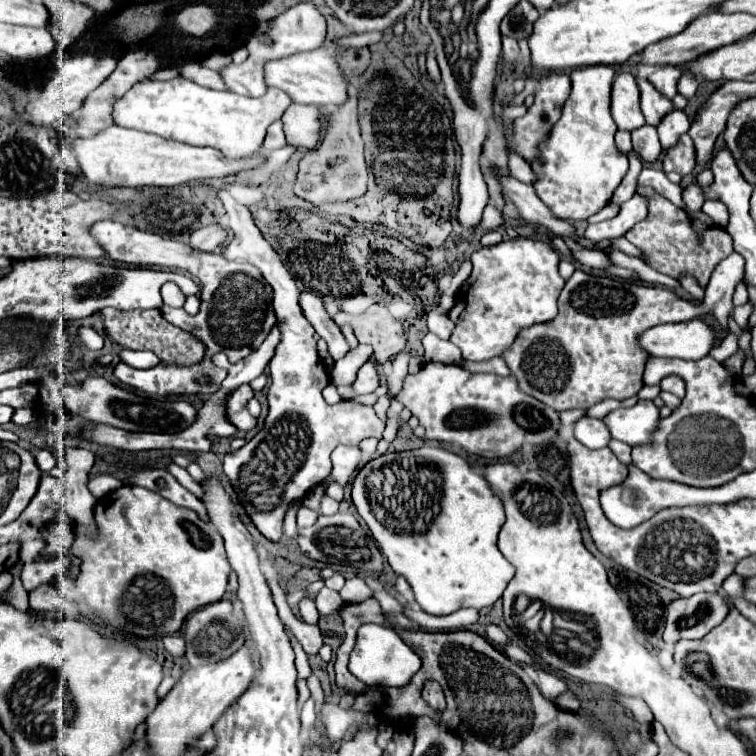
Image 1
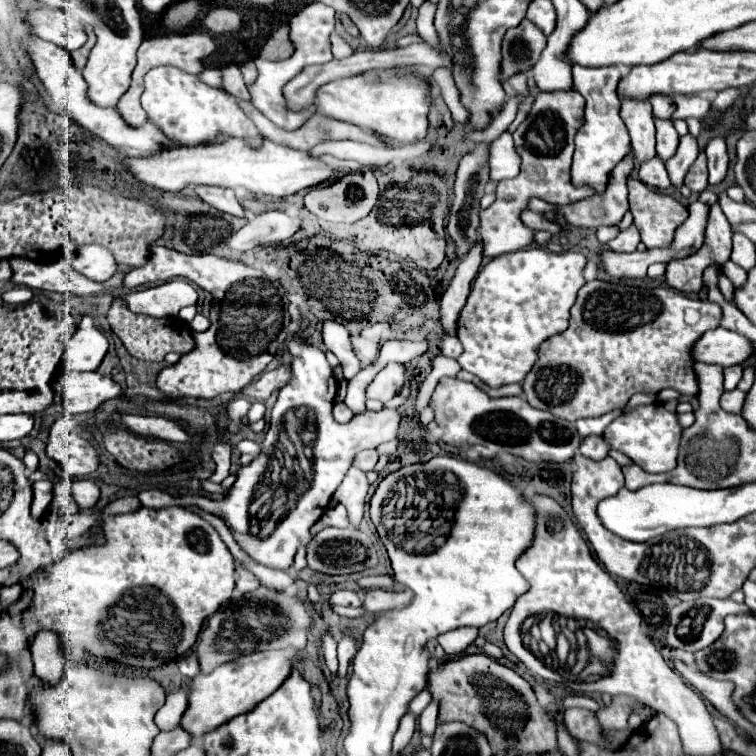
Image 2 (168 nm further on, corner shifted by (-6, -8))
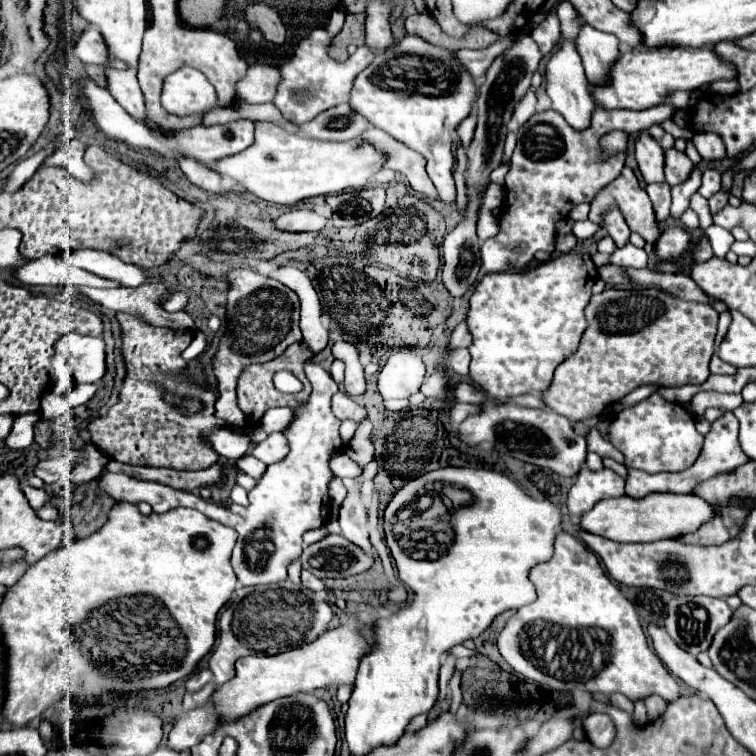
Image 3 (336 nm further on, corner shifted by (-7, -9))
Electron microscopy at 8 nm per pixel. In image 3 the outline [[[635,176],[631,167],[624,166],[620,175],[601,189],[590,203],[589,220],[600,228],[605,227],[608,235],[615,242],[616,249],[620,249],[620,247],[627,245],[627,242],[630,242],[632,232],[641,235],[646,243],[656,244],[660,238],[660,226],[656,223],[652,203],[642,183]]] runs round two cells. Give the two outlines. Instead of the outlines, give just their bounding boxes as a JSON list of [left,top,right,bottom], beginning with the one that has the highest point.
[[588,166,660,244],[602,208,631,249]]

